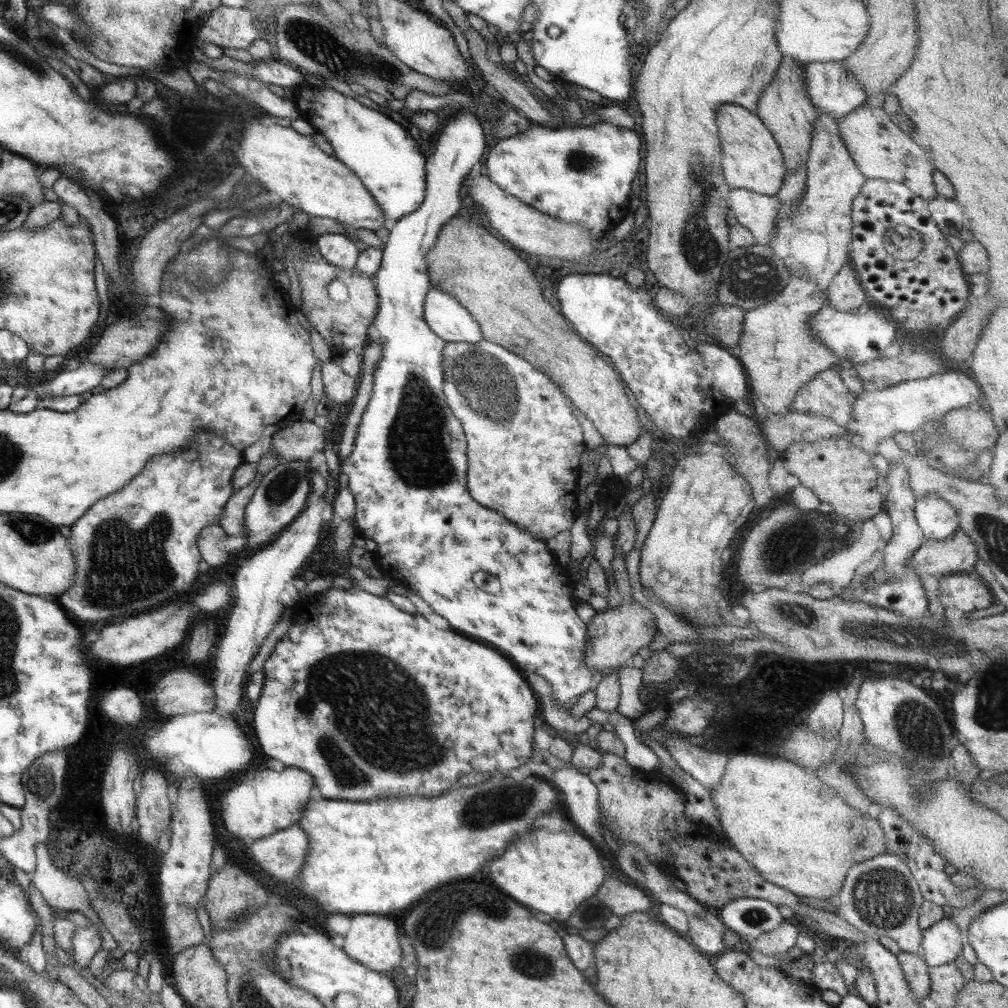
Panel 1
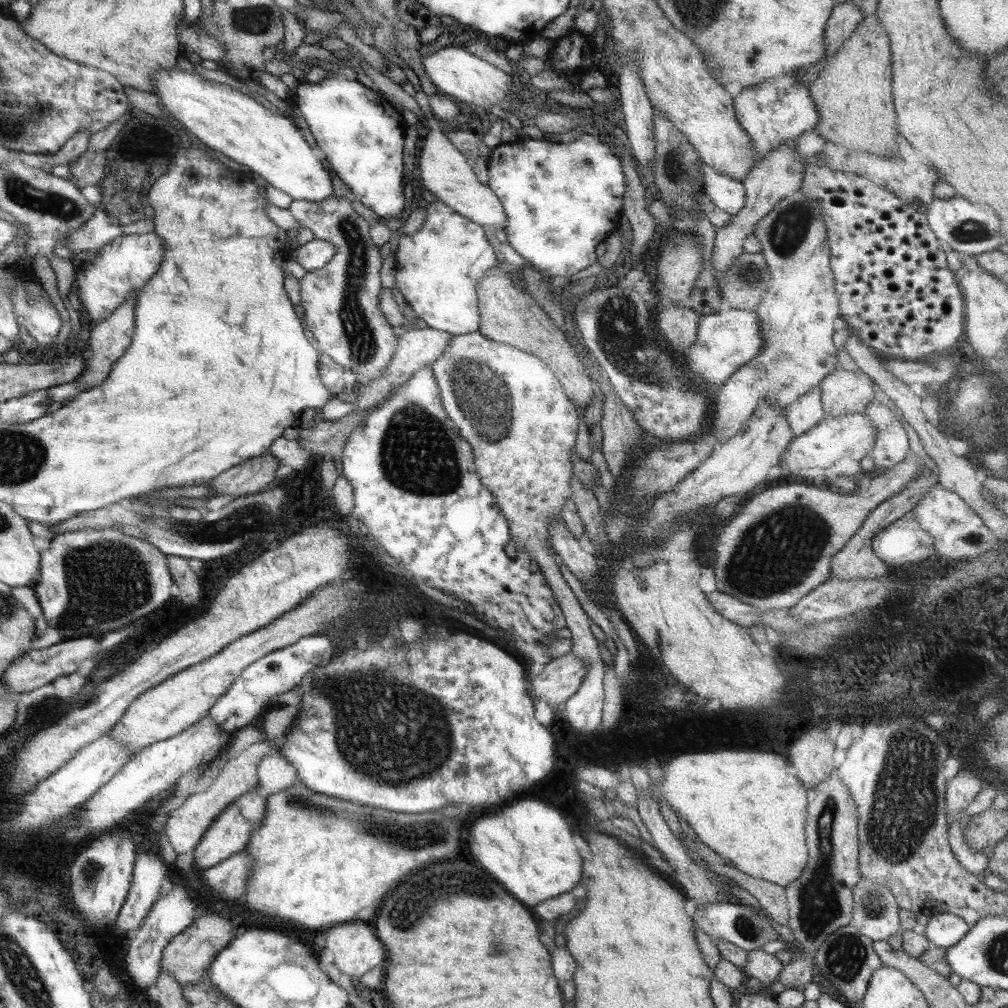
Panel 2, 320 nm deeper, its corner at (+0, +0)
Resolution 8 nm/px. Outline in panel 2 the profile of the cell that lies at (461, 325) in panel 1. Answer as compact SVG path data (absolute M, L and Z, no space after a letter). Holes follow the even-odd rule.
M442 201L427 203L424 223L414 234L398 240L395 256L395 285L402 290L408 305L430 328L453 335L470 334L480 329L480 299L477 284L499 261L484 236L484 227L458 214Z

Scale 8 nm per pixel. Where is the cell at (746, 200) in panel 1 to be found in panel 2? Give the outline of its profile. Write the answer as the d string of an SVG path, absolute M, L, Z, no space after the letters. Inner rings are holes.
M705 163L699 169L702 171L702 194L710 198L719 209L737 215L745 205L745 190L741 181L720 174Z

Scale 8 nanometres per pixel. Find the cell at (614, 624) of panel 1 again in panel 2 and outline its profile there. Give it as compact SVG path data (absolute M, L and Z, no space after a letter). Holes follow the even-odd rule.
M574 653L552 659L540 675L530 678L529 693L534 698L544 698L554 708L565 703L580 688L586 671L587 664Z

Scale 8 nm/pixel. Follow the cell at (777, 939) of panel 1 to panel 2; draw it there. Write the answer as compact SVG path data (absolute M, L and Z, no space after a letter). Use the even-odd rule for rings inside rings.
M759 949L750 950L747 963L744 966L744 974L747 979L754 978L762 983L762 987L769 987L777 981L782 962L775 954L765 953Z

